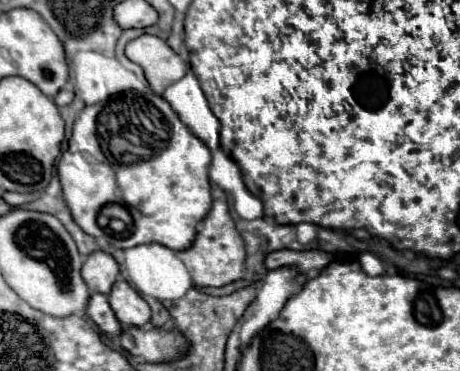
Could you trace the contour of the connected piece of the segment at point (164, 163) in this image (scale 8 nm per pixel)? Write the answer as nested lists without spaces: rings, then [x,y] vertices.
[[[124,91],[112,97],[108,103],[108,123],[100,123],[100,115],[106,109],[106,103],[94,103],[84,107],[74,123],[74,133],[68,139],[68,149],[58,161],[58,175],[64,191],[64,199],[72,211],[74,221],[92,237],[102,237],[96,223],[98,211],[106,203],[124,203],[134,219],[134,231],[128,239],[118,241],[120,249],[136,247],[142,243],[160,243],[174,251],[188,249],[196,235],[198,221],[210,211],[210,149],[202,139],[198,139],[172,111],[170,103],[156,95],[142,95],[138,91]]]

